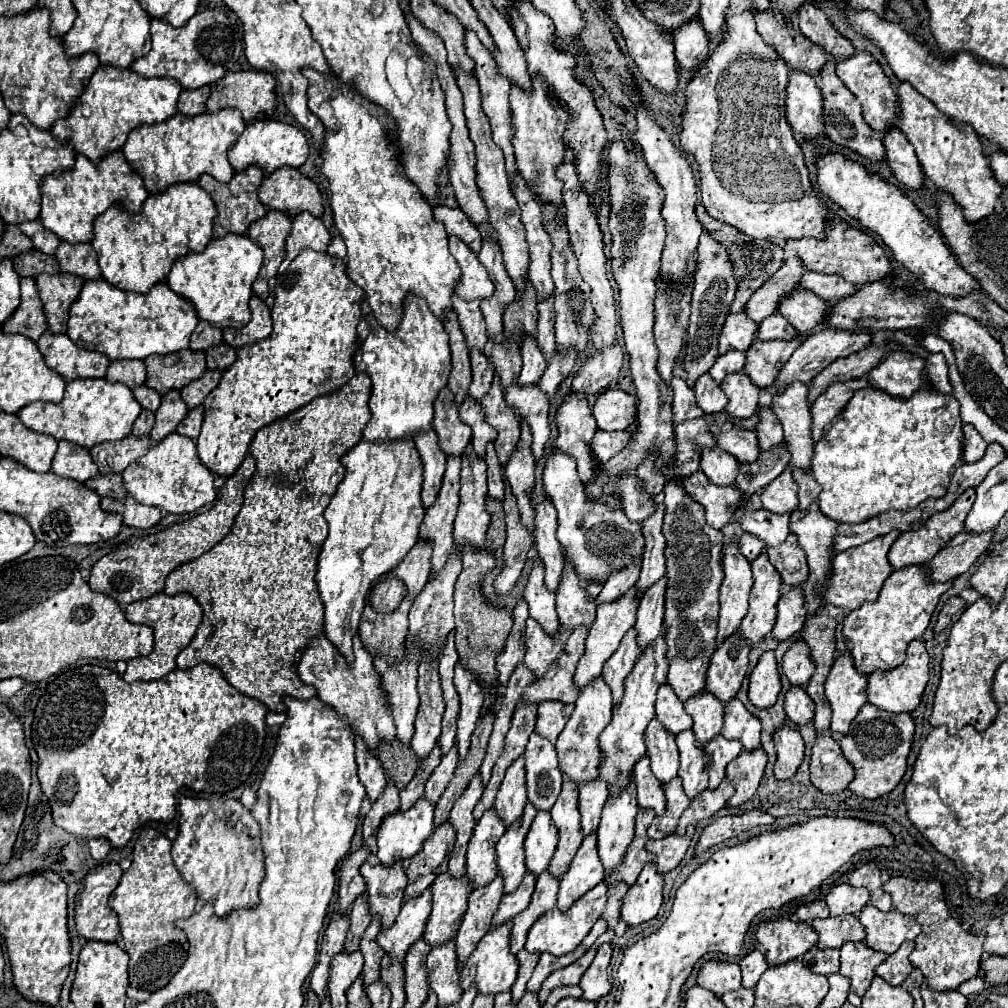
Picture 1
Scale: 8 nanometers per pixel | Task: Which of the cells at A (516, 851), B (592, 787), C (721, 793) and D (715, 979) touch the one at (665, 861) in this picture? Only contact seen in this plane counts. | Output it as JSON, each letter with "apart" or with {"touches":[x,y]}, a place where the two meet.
{"A":"apart","B":"apart","C":{"touches":[684,831]},"D":"apart"}

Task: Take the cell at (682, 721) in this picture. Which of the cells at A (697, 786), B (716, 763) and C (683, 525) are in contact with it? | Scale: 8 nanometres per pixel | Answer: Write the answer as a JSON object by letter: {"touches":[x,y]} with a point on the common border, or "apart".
{"A":{"touches":[683,731]},"B":"apart","C":{"touches":[674,693]}}

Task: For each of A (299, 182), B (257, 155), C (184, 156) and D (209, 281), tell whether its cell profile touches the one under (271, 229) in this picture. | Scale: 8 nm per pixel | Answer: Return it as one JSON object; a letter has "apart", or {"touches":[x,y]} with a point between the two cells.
{"A":{"touches":[281,211]},"B":"apart","C":"apart","D":{"touches":[262,260]}}

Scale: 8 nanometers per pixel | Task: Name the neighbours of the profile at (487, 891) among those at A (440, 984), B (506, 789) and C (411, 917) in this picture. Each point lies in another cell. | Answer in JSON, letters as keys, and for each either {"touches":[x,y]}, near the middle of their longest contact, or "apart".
{"A":{"touches":[456,953]},"B":"apart","C":"apart"}

